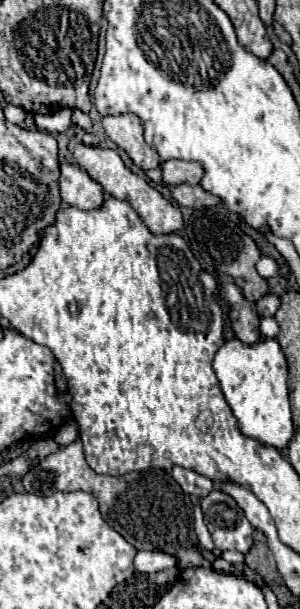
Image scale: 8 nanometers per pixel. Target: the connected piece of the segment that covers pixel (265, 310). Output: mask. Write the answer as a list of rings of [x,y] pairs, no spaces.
[[[266,294],[262,300],[256,302],[258,316],[274,316],[278,306],[280,306],[280,296],[278,294]]]

